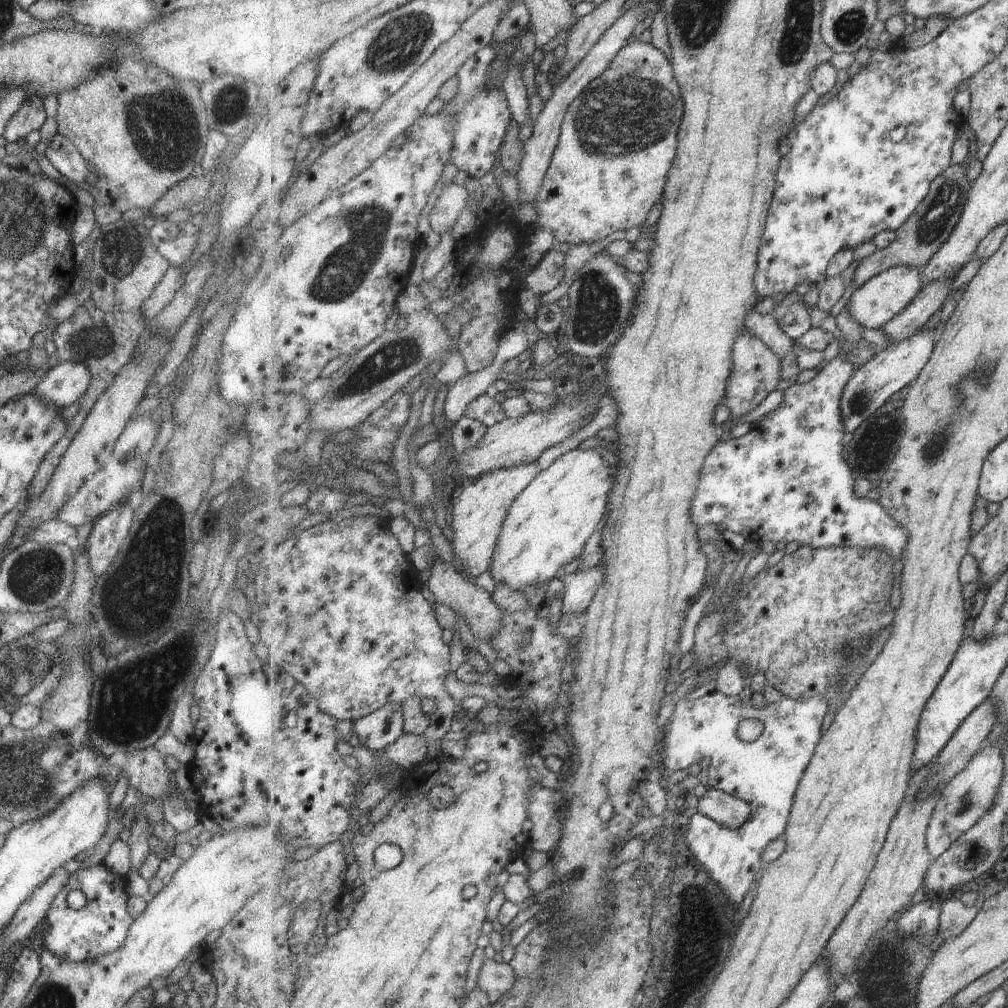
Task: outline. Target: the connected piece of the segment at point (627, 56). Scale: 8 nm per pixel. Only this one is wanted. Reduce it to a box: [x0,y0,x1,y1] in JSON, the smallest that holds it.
[534,40,683,245]

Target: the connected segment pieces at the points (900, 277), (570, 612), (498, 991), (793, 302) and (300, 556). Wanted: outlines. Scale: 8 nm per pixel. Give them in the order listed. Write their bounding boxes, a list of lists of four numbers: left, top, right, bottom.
[[848,266,923,328],[560,566,603,621],[477,959,517,1003],[773,291,812,341],[250,486,459,761]]

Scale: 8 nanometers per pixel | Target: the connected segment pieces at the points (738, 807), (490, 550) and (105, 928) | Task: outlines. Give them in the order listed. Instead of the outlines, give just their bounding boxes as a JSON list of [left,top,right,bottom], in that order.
[[698,788,751,829],[449,463,540,579],[37,862,134,963]]

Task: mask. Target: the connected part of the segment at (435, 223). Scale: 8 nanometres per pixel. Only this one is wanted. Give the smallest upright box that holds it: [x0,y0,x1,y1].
[429,183,469,234]

